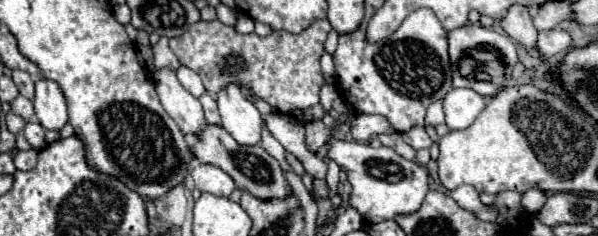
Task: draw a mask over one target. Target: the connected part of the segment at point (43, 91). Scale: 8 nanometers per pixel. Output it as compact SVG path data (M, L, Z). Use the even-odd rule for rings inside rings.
M46 78L36 82L36 98L34 98L34 112L38 122L46 130L62 130L68 122L66 114L66 98L56 82Z

